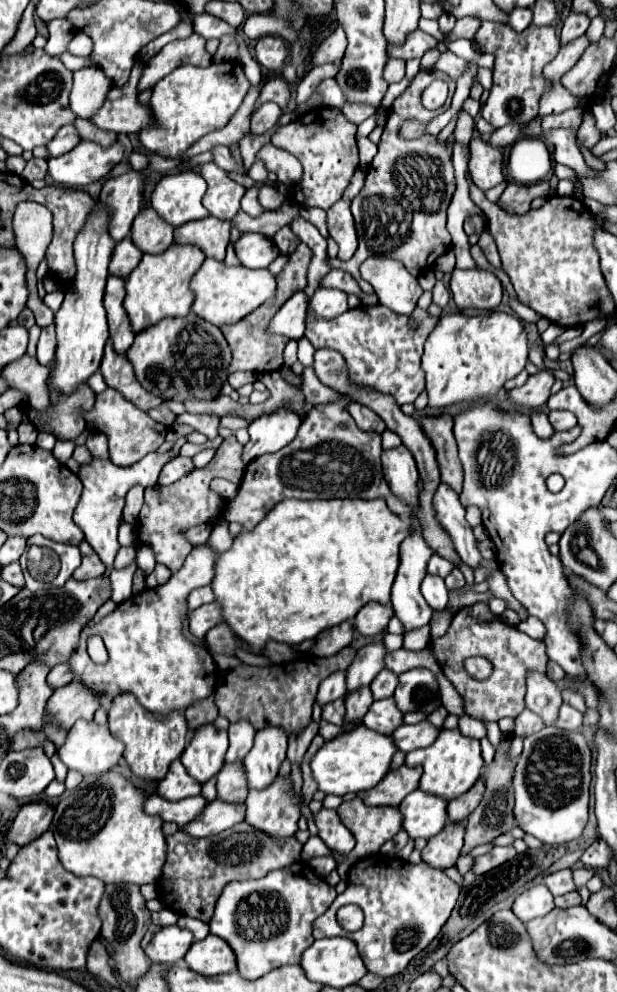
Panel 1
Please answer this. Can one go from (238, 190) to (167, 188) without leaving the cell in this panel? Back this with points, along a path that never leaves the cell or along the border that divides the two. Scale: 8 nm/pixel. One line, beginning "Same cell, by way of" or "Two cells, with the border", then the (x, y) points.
Two cells, with the border (201, 174), (207, 183), (207, 191), (204, 195), (204, 198), (202, 199), (202, 203), (203, 206), (211, 213), (211, 216)

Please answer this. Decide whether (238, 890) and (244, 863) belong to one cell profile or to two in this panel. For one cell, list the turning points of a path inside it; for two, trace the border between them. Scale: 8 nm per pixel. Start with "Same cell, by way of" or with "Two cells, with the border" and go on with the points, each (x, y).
Two cells, with the border (209, 922), (213, 917), (216, 901), (220, 897), (222, 889), (228, 883), (232, 881), (261, 879), (272, 871), (284, 869), (284, 867), (299, 861)

